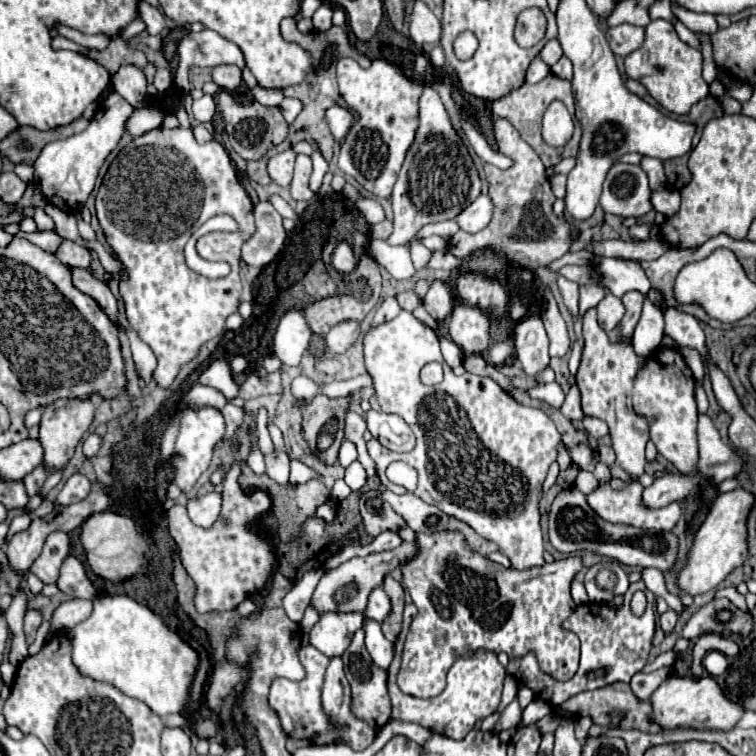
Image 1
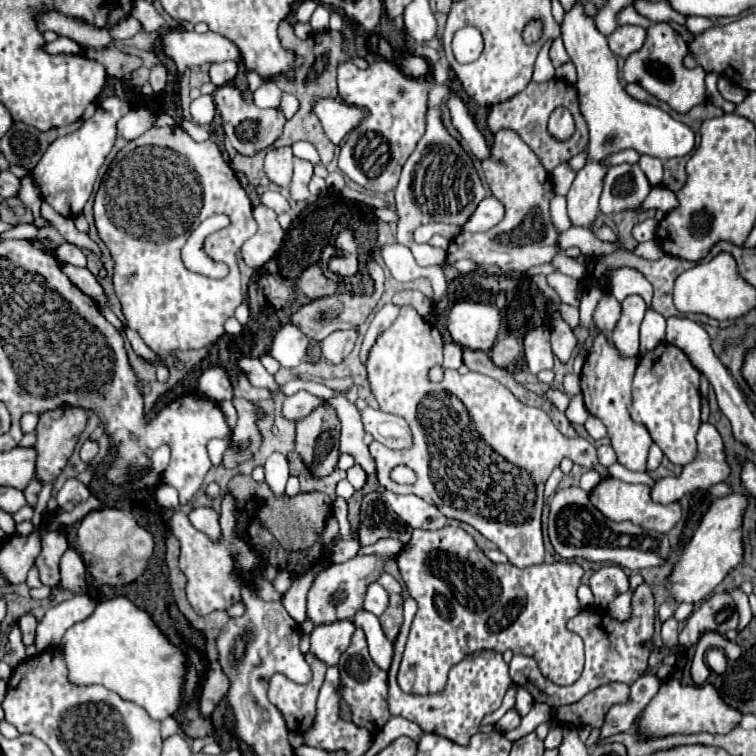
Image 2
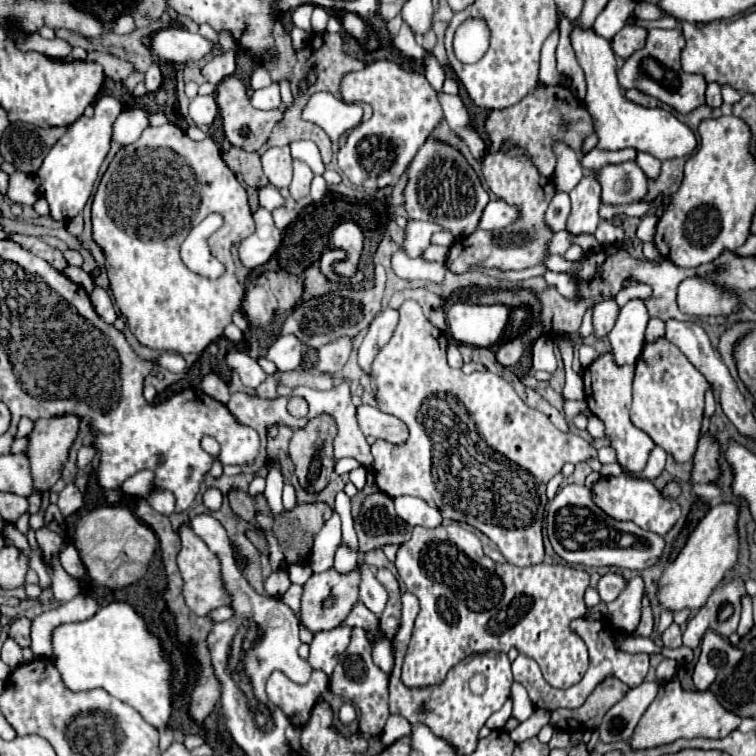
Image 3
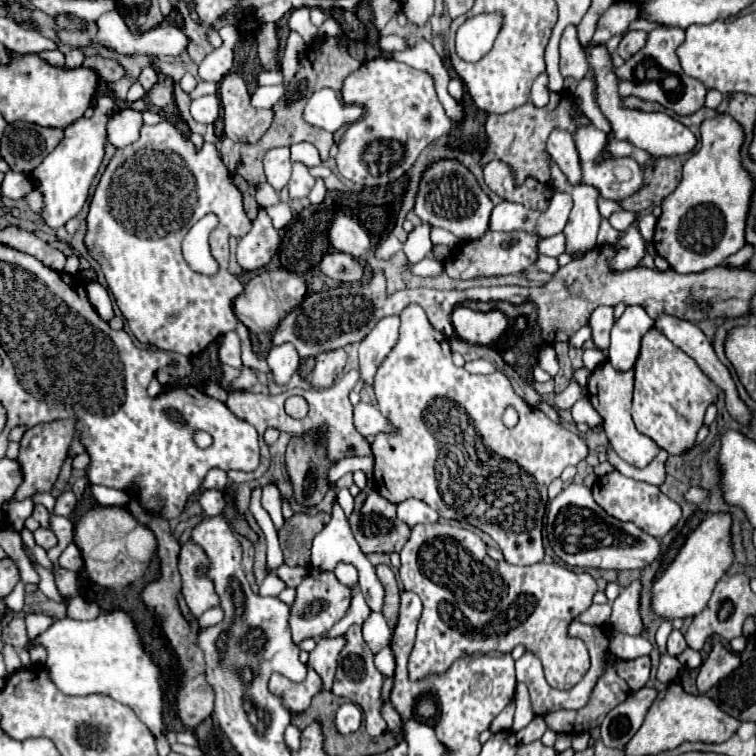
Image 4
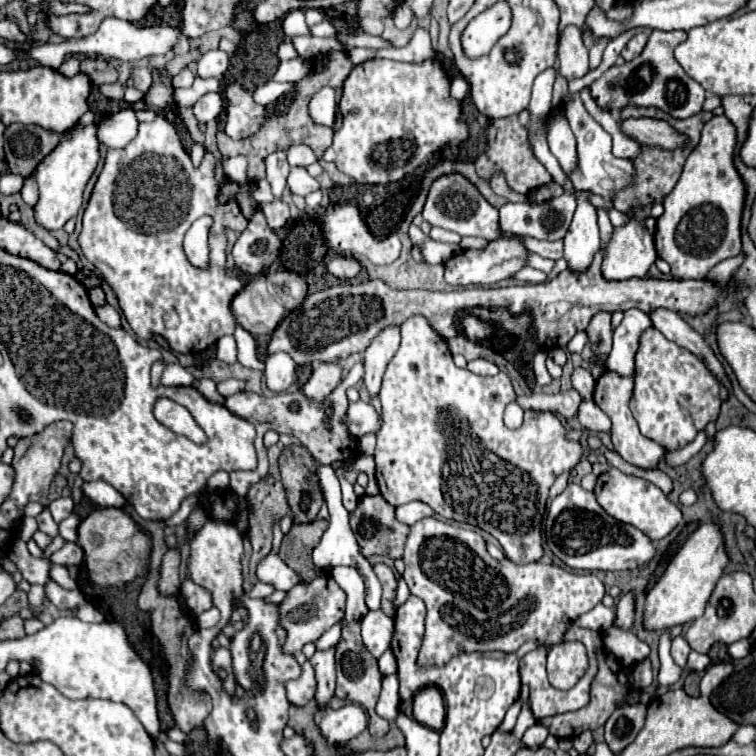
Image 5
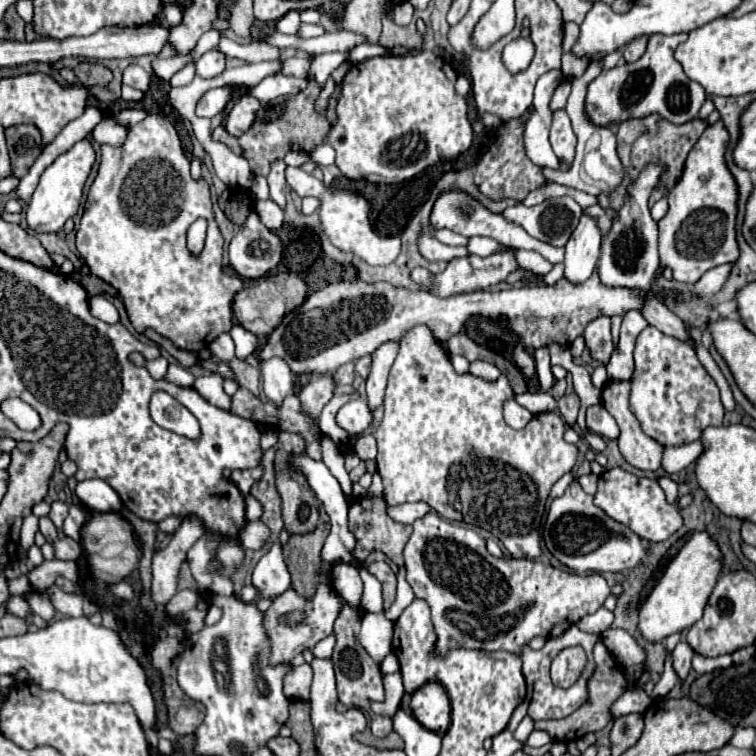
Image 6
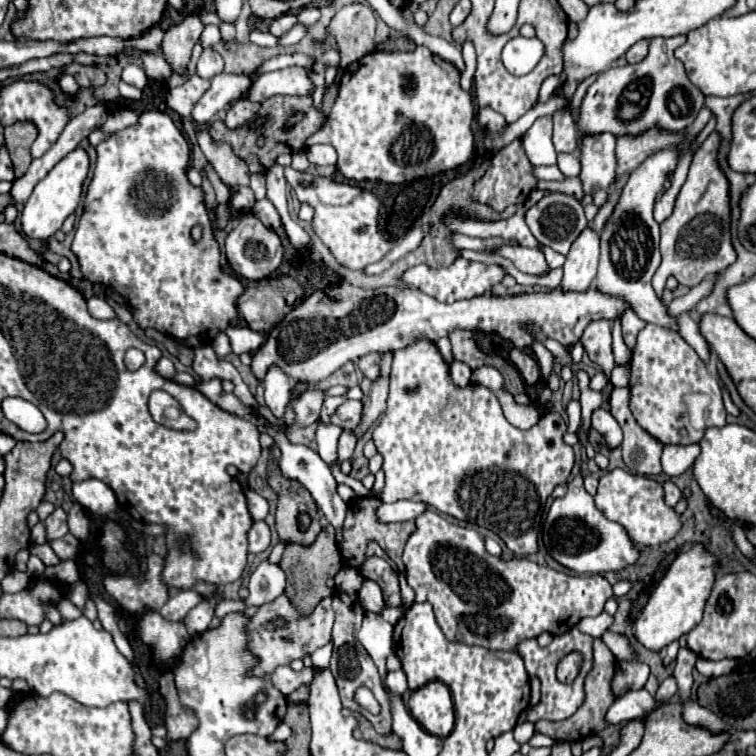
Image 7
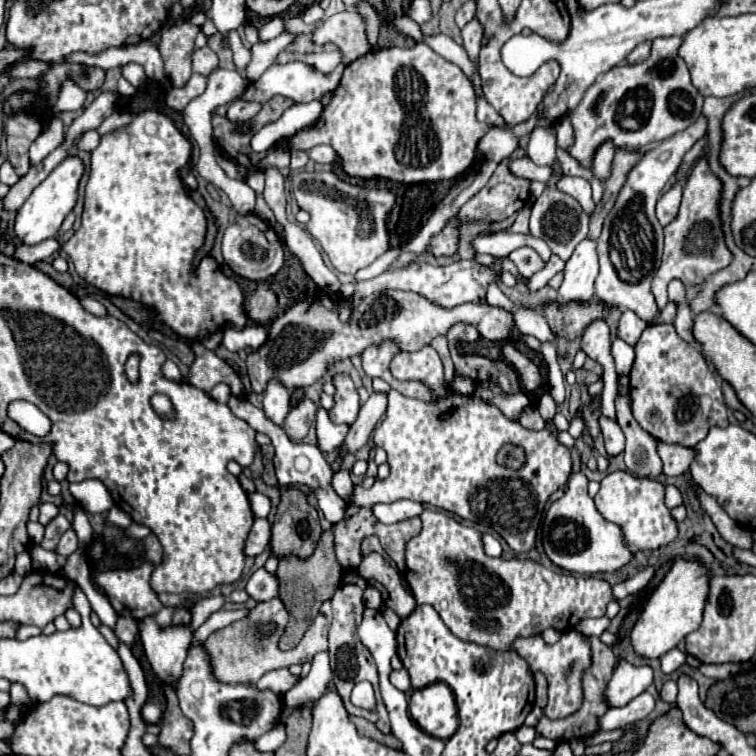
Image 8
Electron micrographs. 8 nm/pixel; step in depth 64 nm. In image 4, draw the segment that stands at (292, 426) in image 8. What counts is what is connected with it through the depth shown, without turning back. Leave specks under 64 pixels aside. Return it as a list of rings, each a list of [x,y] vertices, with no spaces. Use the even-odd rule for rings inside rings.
[[[334,348],[334,350],[326,350],[322,354],[316,356],[316,366],[312,370],[312,382],[318,388],[326,388],[332,386],[334,380],[338,378],[338,374],[342,372],[344,364],[346,364],[346,350],[344,348]]]

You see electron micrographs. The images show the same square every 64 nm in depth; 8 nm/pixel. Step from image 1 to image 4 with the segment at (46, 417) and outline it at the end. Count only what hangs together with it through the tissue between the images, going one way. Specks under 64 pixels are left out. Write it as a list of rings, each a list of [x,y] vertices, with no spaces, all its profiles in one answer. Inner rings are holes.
[[[74,420],[42,422],[42,424],[36,424],[24,432],[24,436],[20,440],[20,454],[18,454],[18,460],[20,460],[22,472],[24,472],[24,482],[18,488],[18,492],[14,494],[14,498],[22,500],[22,498],[28,498],[28,496],[38,494],[38,492],[50,492],[52,490],[54,482],[58,480],[60,468],[68,456],[68,448],[72,444],[74,434],[76,434],[76,422]]]

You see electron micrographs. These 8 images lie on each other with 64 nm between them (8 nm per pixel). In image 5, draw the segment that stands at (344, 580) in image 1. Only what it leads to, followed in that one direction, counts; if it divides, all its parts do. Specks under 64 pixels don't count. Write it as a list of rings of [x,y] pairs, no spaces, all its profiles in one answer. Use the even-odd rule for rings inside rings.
[[[330,574],[328,576],[318,576],[312,582],[296,584],[288,592],[288,598],[280,604],[280,608],[282,608],[282,626],[288,632],[286,652],[294,654],[304,644],[316,642],[334,622],[338,622],[342,618],[344,604],[346,604],[346,594]]]

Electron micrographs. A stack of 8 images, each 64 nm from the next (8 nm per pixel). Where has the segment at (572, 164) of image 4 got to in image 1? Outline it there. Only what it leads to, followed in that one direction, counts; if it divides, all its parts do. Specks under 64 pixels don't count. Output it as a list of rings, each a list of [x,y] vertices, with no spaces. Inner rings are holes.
[[[556,174],[556,176],[550,180],[550,184],[552,184],[554,196],[556,196],[556,198],[564,198],[564,194],[566,194],[566,176]]]

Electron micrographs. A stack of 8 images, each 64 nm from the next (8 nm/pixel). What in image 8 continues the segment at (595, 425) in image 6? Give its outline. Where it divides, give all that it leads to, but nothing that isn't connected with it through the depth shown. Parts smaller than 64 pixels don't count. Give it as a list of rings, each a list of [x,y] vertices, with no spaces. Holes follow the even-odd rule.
[[[600,416],[598,424],[600,424],[600,430],[602,430],[604,442],[606,442],[606,452],[610,456],[620,454],[622,448],[624,448],[624,434],[622,434],[620,426],[612,418],[606,418],[606,416]]]

